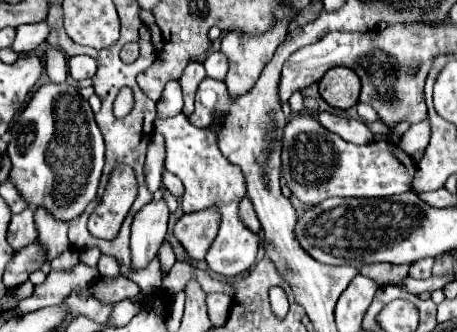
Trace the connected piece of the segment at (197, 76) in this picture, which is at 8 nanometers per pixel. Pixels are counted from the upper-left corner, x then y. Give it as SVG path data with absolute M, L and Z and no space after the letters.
M191 61L183 75L179 77L179 85L181 85L181 91L183 91L183 99L185 99L185 109L183 113L185 115L191 115L191 109L193 109L193 97L195 97L195 91L197 91L197 85L203 81L203 65L197 63L197 61Z

